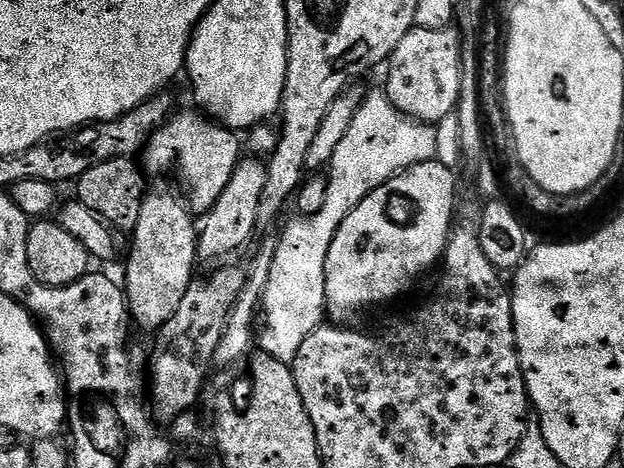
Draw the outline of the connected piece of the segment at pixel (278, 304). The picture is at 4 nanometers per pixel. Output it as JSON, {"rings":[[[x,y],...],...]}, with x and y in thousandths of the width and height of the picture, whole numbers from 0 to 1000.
{"rings":[[[615,199],[606,203],[587,201],[575,224],[575,241],[569,241],[569,259],[563,259],[563,276],[556,276],[543,318],[537,318],[537,335],[524,372],[524,432],[518,447],[500,464],[487,470],[489,485],[463,485],[452,498],[450,511],[442,513],[444,530],[434,558],[434,592],[428,600],[425,630],[418,639],[421,658],[421,697],[415,707],[417,748],[426,750],[441,771],[454,771],[468,780],[479,754],[479,737],[505,712],[505,703],[516,697],[522,679],[521,660],[521,568],[524,566],[524,541],[530,532],[530,515],[537,515],[537,498],[543,481],[563,457],[580,429],[591,419],[607,395],[614,395],[623,382],[631,382],[644,365],[684,348],[700,338],[697,318],[699,278],[689,265],[671,263],[667,254],[655,252],[623,214]]]}

